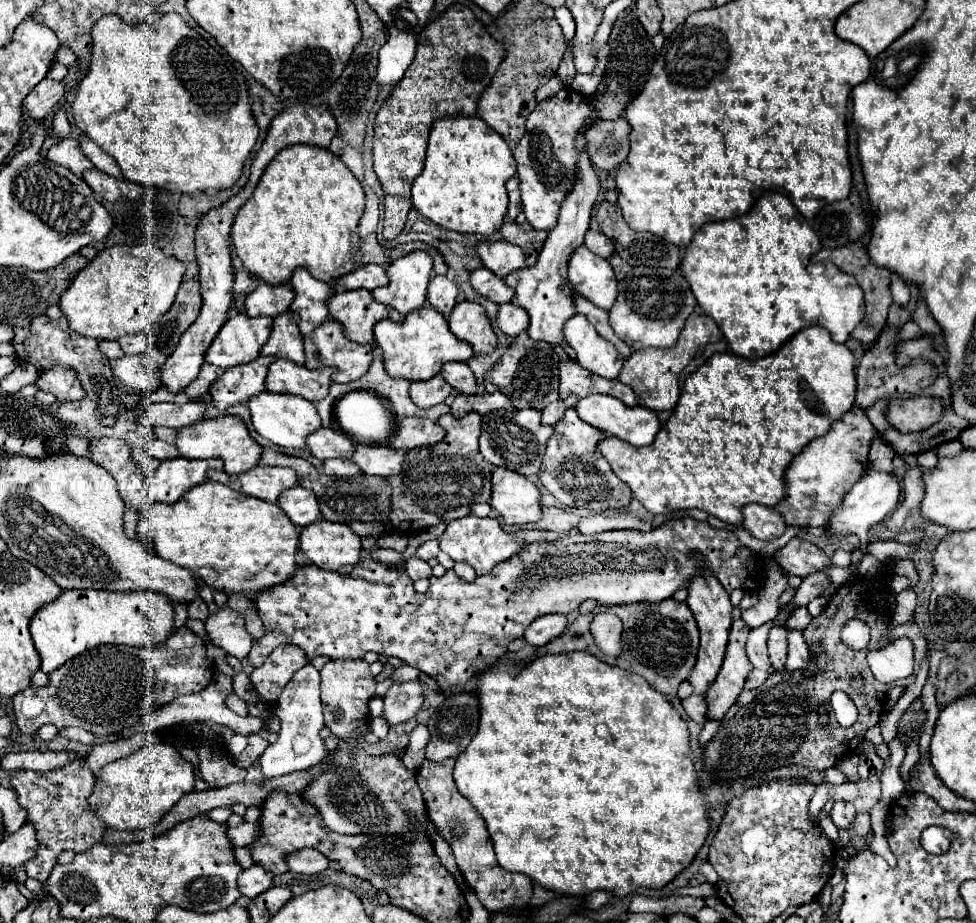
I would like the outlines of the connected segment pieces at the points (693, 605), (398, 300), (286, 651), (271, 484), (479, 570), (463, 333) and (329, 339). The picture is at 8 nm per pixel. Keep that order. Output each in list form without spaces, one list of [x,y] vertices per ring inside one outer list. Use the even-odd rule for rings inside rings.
[[[708,570],[694,576],[694,580],[688,588],[686,604],[692,610],[692,614],[698,622],[698,628],[700,628],[698,660],[696,660],[696,666],[694,666],[688,682],[694,686],[696,694],[706,694],[710,684],[716,680],[718,670],[720,670],[722,660],[724,660],[724,652],[726,652],[726,644],[728,644],[728,632],[732,628],[732,604],[730,604],[728,592],[722,588],[718,578],[714,574],[710,574]]]
[[[418,250],[418,252],[410,252],[408,256],[404,258],[398,258],[394,260],[388,270],[386,270],[390,282],[388,286],[382,286],[382,288],[376,288],[372,294],[374,298],[380,302],[380,304],[386,304],[394,310],[398,310],[400,314],[408,314],[412,310],[418,310],[422,308],[422,304],[426,302],[426,286],[430,282],[430,274],[432,274],[432,256]]]
[[[280,646],[276,648],[268,660],[256,668],[250,676],[256,692],[266,700],[268,706],[274,706],[280,692],[284,690],[284,684],[298,672],[308,660],[304,658],[304,652],[296,646]]]
[[[256,466],[238,476],[210,470],[208,480],[232,486],[242,494],[256,496],[266,502],[276,502],[284,490],[294,488],[298,484],[296,472],[292,468],[278,468],[278,466]]]
[[[468,516],[468,518],[460,518],[460,520],[452,520],[446,526],[446,532],[440,538],[440,548],[442,552],[446,552],[454,562],[464,562],[470,564],[476,574],[488,574],[496,564],[512,558],[514,554],[518,554],[522,548],[518,544],[518,538],[512,534],[506,534],[500,526],[500,522],[492,516],[488,518],[478,518],[478,516]]]
[[[460,302],[450,314],[450,330],[456,338],[472,344],[476,354],[488,354],[496,350],[496,334],[484,308],[476,302]]]
[[[328,320],[328,322],[320,324],[320,328],[316,328],[316,332],[312,332],[312,336],[304,338],[304,352],[306,352],[306,366],[310,370],[330,366],[330,368],[336,370],[332,374],[332,380],[344,384],[344,382],[358,380],[360,376],[366,374],[366,370],[368,370],[368,366],[372,362],[374,348],[370,344],[356,344],[356,342],[348,340],[344,336],[342,324],[336,322],[336,320]]]

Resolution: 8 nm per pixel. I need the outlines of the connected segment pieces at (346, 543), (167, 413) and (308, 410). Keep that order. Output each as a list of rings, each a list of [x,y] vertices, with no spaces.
[[[316,520],[300,532],[300,550],[320,568],[338,570],[340,566],[354,566],[360,562],[360,536],[346,524]]]
[[[186,402],[182,406],[178,404],[152,404],[138,422],[146,428],[156,426],[168,426],[168,428],[184,428],[192,426],[200,420],[204,420],[204,402]]]
[[[262,392],[260,396],[254,396],[252,402],[248,402],[250,412],[252,412],[252,422],[256,432],[270,440],[272,444],[278,446],[288,446],[288,448],[296,448],[296,450],[304,450],[306,448],[306,438],[322,428],[320,416],[316,412],[316,406],[300,396],[288,396],[288,394],[270,394],[270,392]]]

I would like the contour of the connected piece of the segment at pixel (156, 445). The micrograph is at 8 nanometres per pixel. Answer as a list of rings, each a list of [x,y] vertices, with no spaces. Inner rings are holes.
[[[152,440],[150,446],[148,446],[148,454],[154,456],[156,460],[170,460],[170,458],[178,456],[178,448],[164,444],[162,440]]]

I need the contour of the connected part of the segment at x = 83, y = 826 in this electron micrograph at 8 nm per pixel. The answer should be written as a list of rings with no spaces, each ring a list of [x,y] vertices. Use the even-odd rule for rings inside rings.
[[[76,760],[76,764],[68,764],[68,768],[60,772],[16,770],[16,774],[10,778],[10,784],[18,794],[18,804],[28,812],[26,822],[36,828],[38,850],[36,856],[24,866],[26,874],[28,878],[40,880],[44,894],[48,894],[44,886],[58,862],[60,852],[72,850],[78,854],[86,848],[92,848],[94,844],[100,844],[104,838],[106,824],[88,806],[88,796],[92,794],[96,780],[92,778],[92,770],[88,768],[86,760]]]

